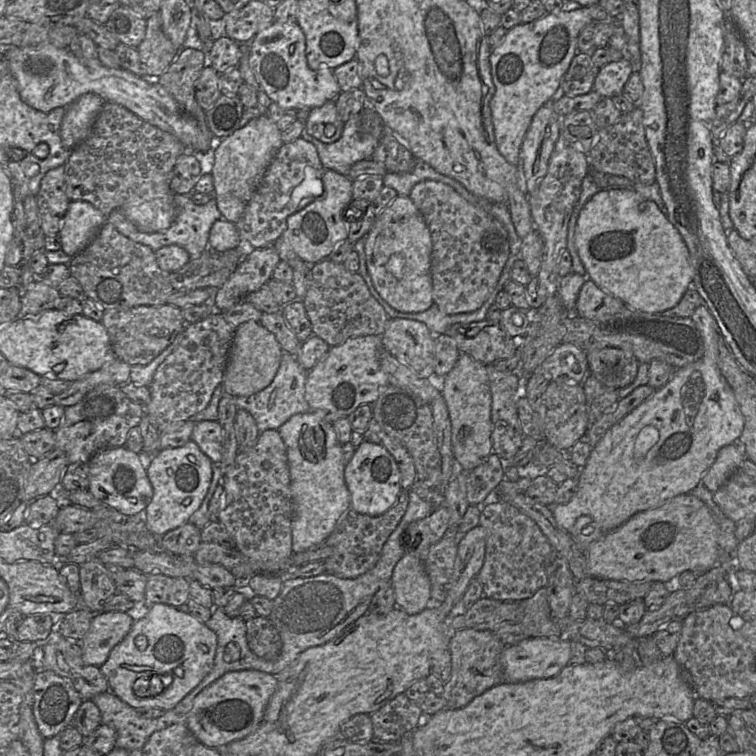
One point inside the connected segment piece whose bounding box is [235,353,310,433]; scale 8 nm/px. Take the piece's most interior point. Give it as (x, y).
(284, 397)

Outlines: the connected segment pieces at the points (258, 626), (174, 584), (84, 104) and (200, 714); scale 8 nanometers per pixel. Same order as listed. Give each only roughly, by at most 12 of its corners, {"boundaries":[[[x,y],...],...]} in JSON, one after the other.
{"boundaries":[[[270,620],[245,621],[249,649],[276,660],[282,641]],[[148,575],[145,601],[178,607],[189,597],[189,580]],[[86,93],[65,107],[61,141],[71,151],[90,135],[105,101]],[[227,672],[196,696],[186,725],[220,750],[261,725],[277,678]]]}

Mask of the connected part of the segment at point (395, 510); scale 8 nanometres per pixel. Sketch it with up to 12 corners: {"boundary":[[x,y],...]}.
{"boundary":[[407,491],[382,515],[349,509],[324,541],[324,573],[374,568],[404,516]]}

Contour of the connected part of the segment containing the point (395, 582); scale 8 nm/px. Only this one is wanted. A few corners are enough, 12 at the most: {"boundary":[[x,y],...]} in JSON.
{"boundary":[[405,553],[391,577],[394,608],[422,612],[431,598],[424,562]]}

